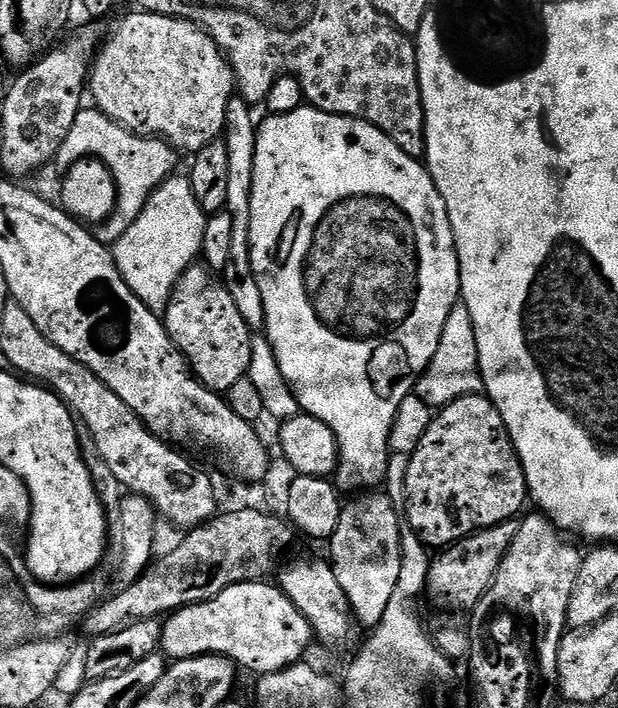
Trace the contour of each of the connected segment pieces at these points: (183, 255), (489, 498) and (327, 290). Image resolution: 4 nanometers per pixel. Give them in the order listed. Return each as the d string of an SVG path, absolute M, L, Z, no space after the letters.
M173 174L152 191L138 218L115 241L112 259L126 286L150 311L165 312L174 286L203 253L208 217L209 213L198 206L198 198L194 198L194 186L190 186L187 175Z
M487 395L463 396L439 409L433 416L436 417L429 422L424 437L417 442L416 449L410 452L404 488L406 503L402 512L407 527L409 524L420 535L422 543L429 544L435 550L444 550L459 545L461 540L483 528L493 528L508 520L516 520L530 497L520 456L508 436L502 414Z
M301 106L292 112L281 112L267 117L265 124L259 125L256 134L256 153L254 154L254 190L250 194L250 226L248 236L248 260L256 275L256 288L260 291L260 304L264 307L266 335L278 358L282 378L292 387L301 409L307 415L326 422L339 438L341 446L340 465L334 473L348 494L361 490L376 490L385 483L390 455L388 443L392 440L392 427L396 415L404 404L404 399L413 395L416 381L430 366L435 351L442 339L443 327L453 307L460 300L460 263L456 253L454 234L438 194L432 175L417 157L406 154L382 130L349 116L335 116L311 106Z

